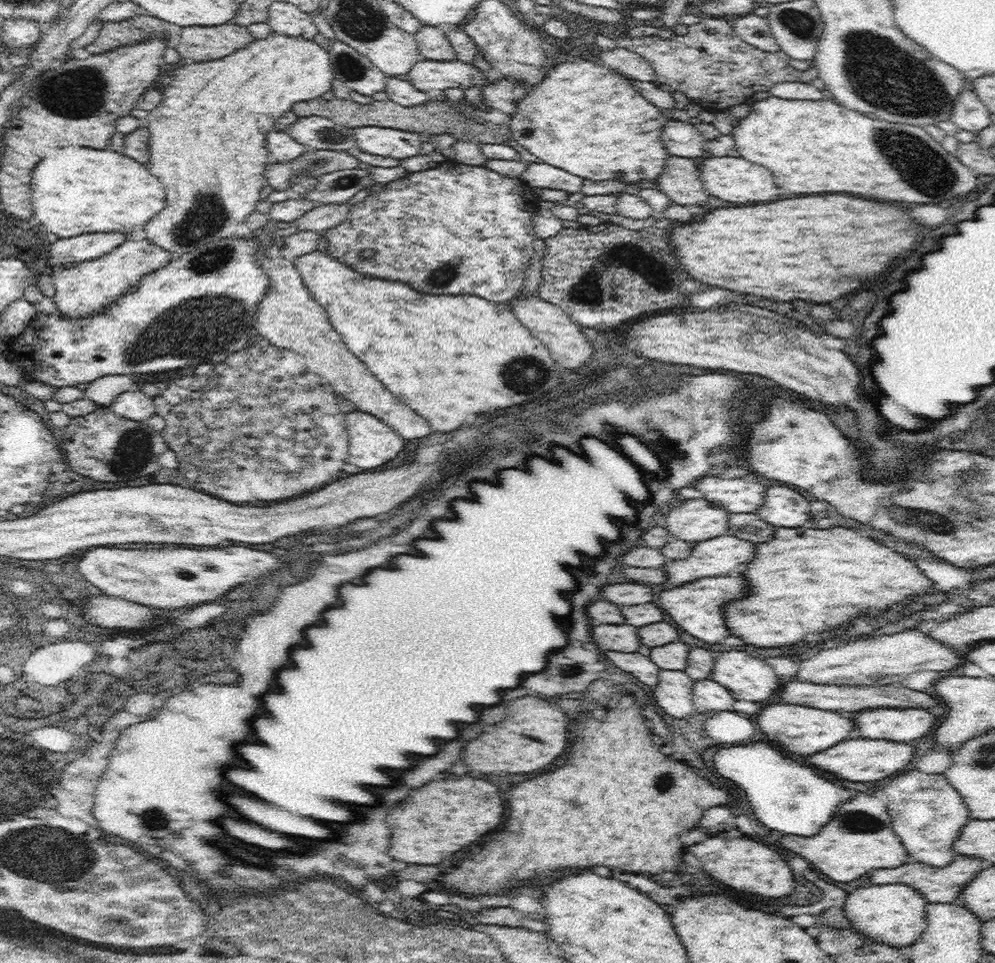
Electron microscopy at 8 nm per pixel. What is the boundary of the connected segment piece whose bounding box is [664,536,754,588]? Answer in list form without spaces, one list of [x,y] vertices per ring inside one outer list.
[[[718,536],[714,540],[704,540],[704,542],[698,542],[692,548],[692,552],[688,558],[684,557],[684,560],[674,560],[674,562],[668,562],[664,566],[664,572],[666,572],[666,588],[676,588],[676,586],[682,586],[686,582],[692,582],[692,580],[698,580],[698,578],[706,578],[706,576],[724,576],[724,574],[730,574],[734,570],[738,570],[742,564],[748,564],[748,560],[754,558],[754,546],[750,542],[744,542],[744,540],[738,540],[734,536]]]

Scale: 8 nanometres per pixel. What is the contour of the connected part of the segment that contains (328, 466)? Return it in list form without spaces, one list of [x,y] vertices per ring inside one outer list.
[[[254,343],[244,350],[227,355],[226,360],[212,366],[211,373],[206,387],[197,387],[191,392],[189,400],[171,407],[165,416],[165,427],[161,432],[167,448],[173,450],[177,456],[178,469],[186,476],[186,480],[192,488],[198,488],[198,491],[234,504],[244,504],[246,502],[278,502],[278,500],[304,496],[304,494],[316,492],[328,484],[340,480],[338,474],[344,470],[344,464],[348,461],[348,433],[345,414],[338,407],[338,398],[336,398],[330,383],[318,373],[312,372],[304,364],[301,355],[288,349],[274,347],[272,344]]]

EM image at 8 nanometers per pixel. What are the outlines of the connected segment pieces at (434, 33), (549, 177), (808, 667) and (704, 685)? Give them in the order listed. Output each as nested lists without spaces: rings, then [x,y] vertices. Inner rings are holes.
[[[420,26],[418,32],[414,34],[414,38],[421,59],[456,60],[456,51],[453,49],[450,39],[448,39],[450,30],[450,26]]]
[[[532,164],[526,166],[526,170],[519,176],[525,183],[533,188],[551,188],[552,190],[565,190],[569,194],[581,192],[585,178],[570,174],[562,168],[550,166],[550,164]]]
[[[918,628],[883,635],[877,638],[858,639],[838,647],[818,647],[805,657],[794,677],[796,681],[813,682],[828,686],[874,686],[874,684],[894,684],[906,680],[914,672],[932,670],[952,670],[960,664],[962,658],[941,642],[932,640]]]
[[[711,678],[695,681],[691,694],[695,714],[709,715],[722,710],[733,710],[732,705],[736,701],[727,688]]]

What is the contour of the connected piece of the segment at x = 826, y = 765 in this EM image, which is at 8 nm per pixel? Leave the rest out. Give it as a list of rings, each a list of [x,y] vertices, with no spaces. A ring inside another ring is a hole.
[[[855,735],[823,750],[808,756],[804,762],[823,772],[830,779],[848,780],[848,782],[874,782],[886,776],[896,774],[894,770],[902,770],[912,758],[912,745],[908,742],[892,742],[891,740],[868,740]]]

